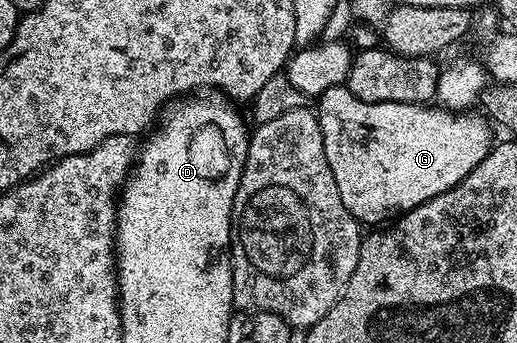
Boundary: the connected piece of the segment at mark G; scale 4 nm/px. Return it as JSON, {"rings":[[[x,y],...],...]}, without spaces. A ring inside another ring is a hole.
{"rings":[[[333,85],[316,98],[315,112],[323,131],[323,151],[327,155],[331,175],[335,175],[335,187],[339,187],[343,207],[351,211],[362,226],[380,226],[427,203],[435,195],[445,193],[458,185],[475,167],[479,167],[493,148],[495,138],[489,130],[490,122],[480,112],[429,108],[433,107],[413,107],[403,111],[399,103],[367,103],[345,85]]]}

